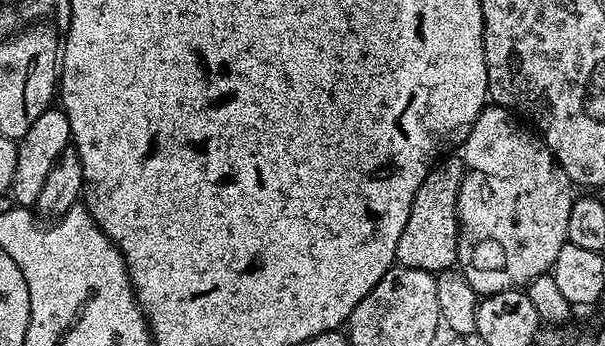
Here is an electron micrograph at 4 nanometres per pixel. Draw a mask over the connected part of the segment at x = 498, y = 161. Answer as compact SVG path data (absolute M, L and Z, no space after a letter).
M491 103L482 109L476 122L470 127L468 138L460 145L460 155L462 165L466 167L466 176L462 180L458 195L458 262L456 267L464 274L464 278L468 278L468 286L472 286L472 290L476 290L479 297L491 296L513 288L522 288L531 284L537 276L547 275L553 269L556 254L560 254L560 246L564 246L568 242L566 239L568 214L572 214L572 206L576 199L575 189L558 161L555 160L554 155L550 153L550 147L546 145L541 135L535 134L529 127L527 127L528 129L522 128L521 123L523 124L523 121L511 109L501 108L499 104Z

